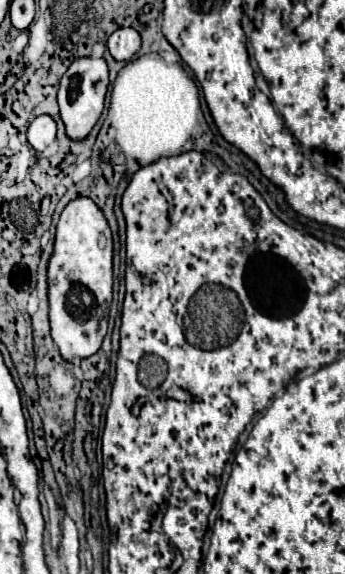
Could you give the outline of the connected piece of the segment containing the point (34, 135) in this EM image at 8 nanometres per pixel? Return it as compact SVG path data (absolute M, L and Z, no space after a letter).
M48 114L38 116L28 128L28 142L34 146L34 150L44 152L54 140L56 140L56 122L54 122L54 118L48 116Z

